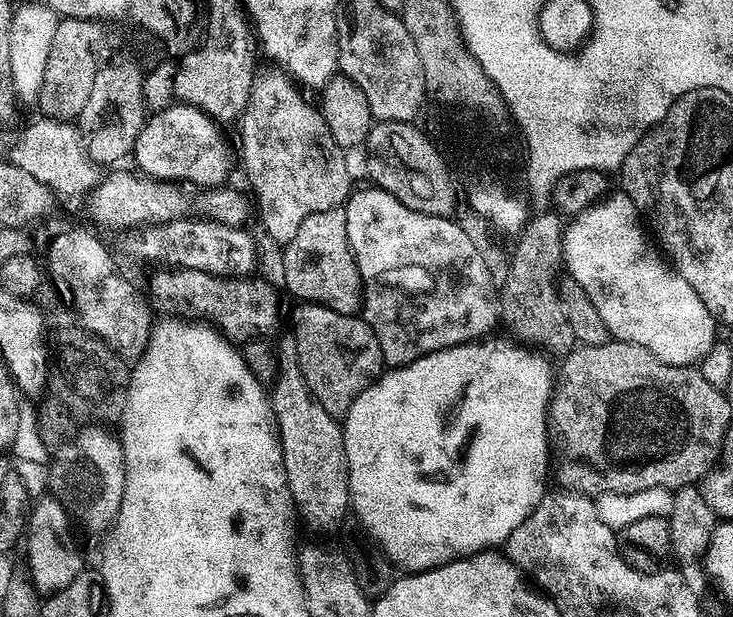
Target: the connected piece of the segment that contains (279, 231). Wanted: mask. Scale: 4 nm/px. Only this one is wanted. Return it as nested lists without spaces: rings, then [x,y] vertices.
[[[261,71],[255,77],[238,125],[240,156],[252,187],[251,195],[254,200],[256,195],[260,203],[260,220],[269,238],[283,246],[298,234],[298,226],[302,226],[310,214],[341,207],[354,185],[348,173],[345,149],[334,142],[320,108],[304,101],[305,93],[294,83],[293,77],[276,71]]]

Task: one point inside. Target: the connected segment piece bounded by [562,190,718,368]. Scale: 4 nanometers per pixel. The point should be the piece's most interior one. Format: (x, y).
(643, 301)

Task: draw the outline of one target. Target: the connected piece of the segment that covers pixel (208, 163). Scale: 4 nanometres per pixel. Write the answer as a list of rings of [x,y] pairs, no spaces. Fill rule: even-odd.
[[[172,102],[169,108],[156,112],[144,121],[144,129],[138,134],[134,157],[135,167],[145,176],[156,180],[185,182],[193,180],[204,190],[223,185],[232,172],[232,160],[228,148],[220,138],[221,127],[217,121],[194,105]]]

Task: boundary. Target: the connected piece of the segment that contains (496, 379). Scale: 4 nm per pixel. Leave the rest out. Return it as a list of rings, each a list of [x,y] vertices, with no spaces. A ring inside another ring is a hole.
[[[485,338],[479,342],[459,344],[418,358],[401,368],[385,371],[362,394],[354,398],[350,410],[342,417],[346,462],[348,463],[348,498],[351,511],[356,512],[367,535],[378,545],[397,569],[408,574],[429,572],[452,560],[463,560],[476,552],[487,552],[503,545],[526,522],[526,518],[546,495],[544,483],[550,480],[550,453],[548,450],[548,402],[552,398],[554,368],[539,353],[508,340]]]

